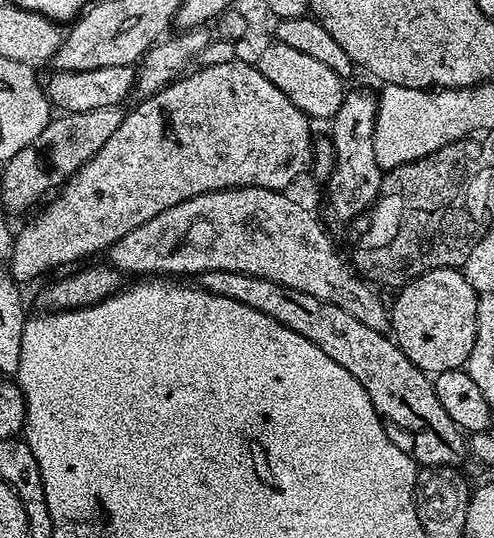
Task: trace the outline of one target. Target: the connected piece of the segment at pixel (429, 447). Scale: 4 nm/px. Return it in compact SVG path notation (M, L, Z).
M207 271L198 276L198 287L214 297L230 297L237 305L250 305L252 309L274 317L275 323L286 325L287 331L298 333L304 342L322 349L332 363L337 363L342 371L347 371L356 380L356 385L370 397L372 409L380 414L381 420L388 422L389 419L394 426L412 435L411 454L421 468L459 468L460 462L469 458L465 432L450 421L446 409L442 409L442 401L438 401L438 393L434 393L432 379L413 365L395 338L370 329L370 325L362 325L358 317L350 317L346 309L338 309L338 305L330 305L330 301L310 297L310 293L262 277Z

